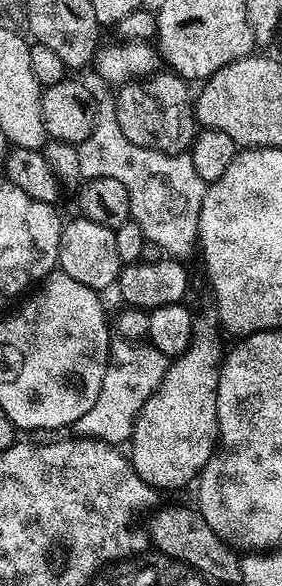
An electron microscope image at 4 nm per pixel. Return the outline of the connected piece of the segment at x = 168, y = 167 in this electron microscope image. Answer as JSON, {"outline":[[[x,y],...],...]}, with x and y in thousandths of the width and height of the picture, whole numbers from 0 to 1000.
{"outline":[[[348,169],[333,183],[333,215],[280,253],[280,290],[291,305],[415,304],[447,319],[465,369],[518,411],[578,420],[589,435],[649,444],[695,425],[702,375],[738,316],[695,295],[667,261],[528,261],[440,235],[415,205],[411,169]]]}

